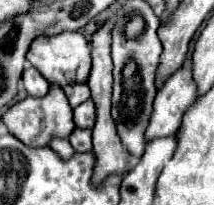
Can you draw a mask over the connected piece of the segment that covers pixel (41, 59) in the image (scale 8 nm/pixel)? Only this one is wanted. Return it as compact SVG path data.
M65 32L53 38L37 38L37 42L33 42L33 46L29 48L27 60L35 70L39 70L45 76L49 84L63 88L67 84L87 82L91 70L91 46L87 44L81 32Z

